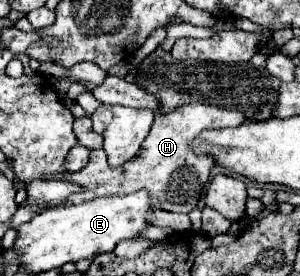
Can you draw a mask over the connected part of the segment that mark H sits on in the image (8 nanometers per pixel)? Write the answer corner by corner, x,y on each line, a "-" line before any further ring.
188,103
180,109
156,115
154,125
144,139
136,157
120,165
120,169
110,169
106,161
106,153
102,149
92,151
90,163
78,173
66,173
64,177
72,177
84,185
84,193
76,193
68,199
68,203
88,201
92,197
112,197
112,195
128,195
140,189
148,189
152,193
152,207
162,211
176,211
176,213
190,213
208,183
210,169
214,167
214,157
208,153
194,153
194,139
206,129
220,129
220,127
238,127
246,123
246,115
232,109
220,109
214,105
202,103

